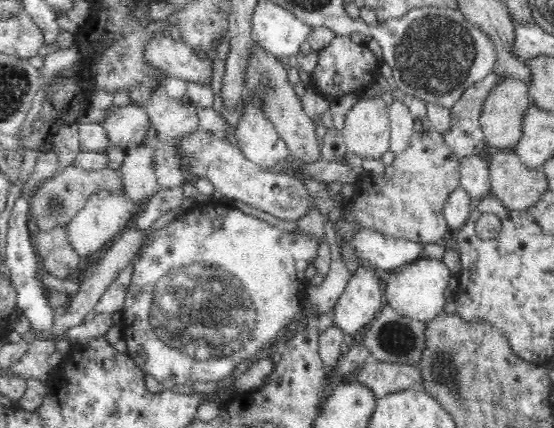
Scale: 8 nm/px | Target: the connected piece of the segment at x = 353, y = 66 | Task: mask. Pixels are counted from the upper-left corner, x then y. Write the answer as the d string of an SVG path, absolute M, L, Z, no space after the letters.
M335 36L328 48L318 53L317 67L311 79L312 86L330 99L349 93L359 95L378 73L377 60L367 44L357 44L350 37Z

